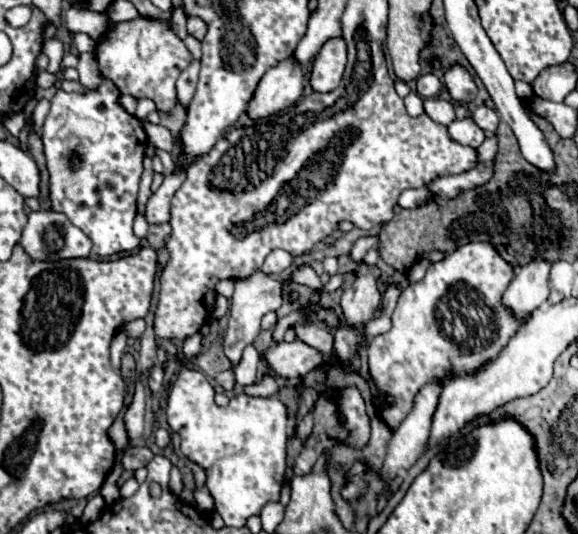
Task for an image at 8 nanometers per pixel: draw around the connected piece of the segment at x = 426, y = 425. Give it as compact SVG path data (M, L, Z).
M428 384L424 386L418 396L412 412L408 418L400 424L398 430L394 430L390 444L388 444L388 454L384 458L384 466L378 472L382 480L390 480L398 474L398 470L410 468L424 452L424 446L428 442L430 426L432 426L432 416L438 404L440 396L440 384Z

